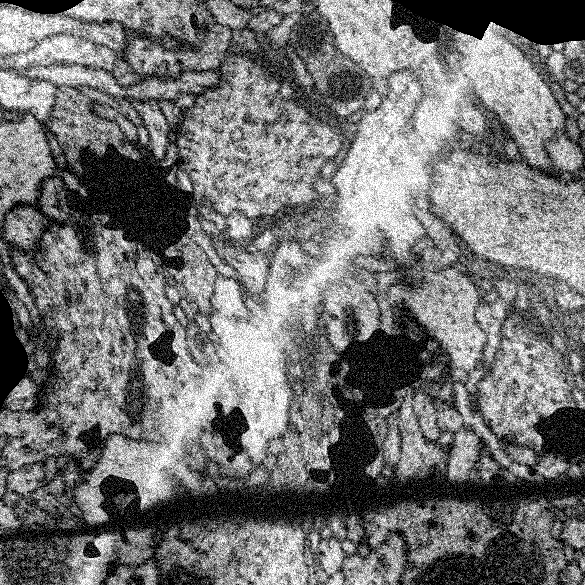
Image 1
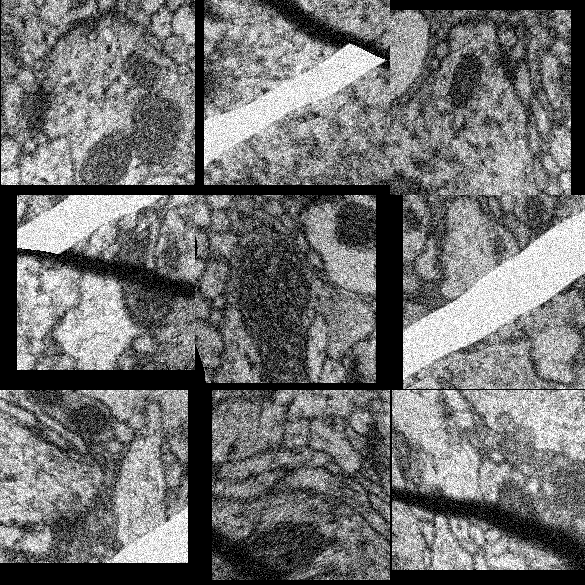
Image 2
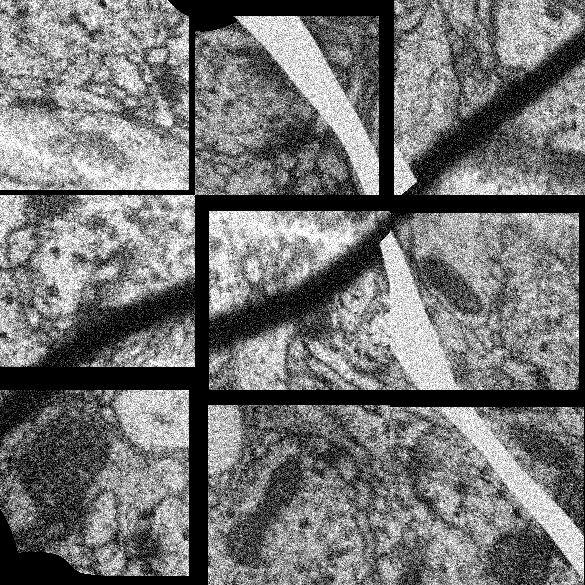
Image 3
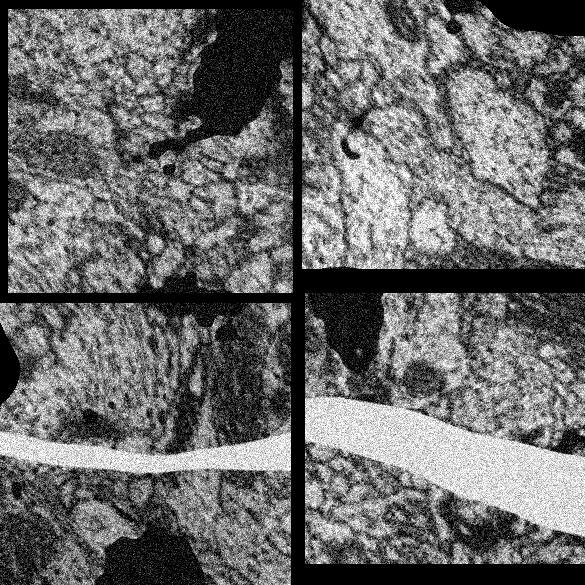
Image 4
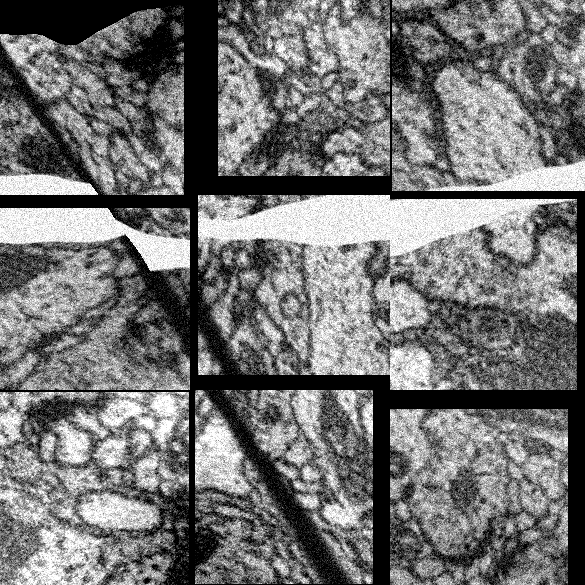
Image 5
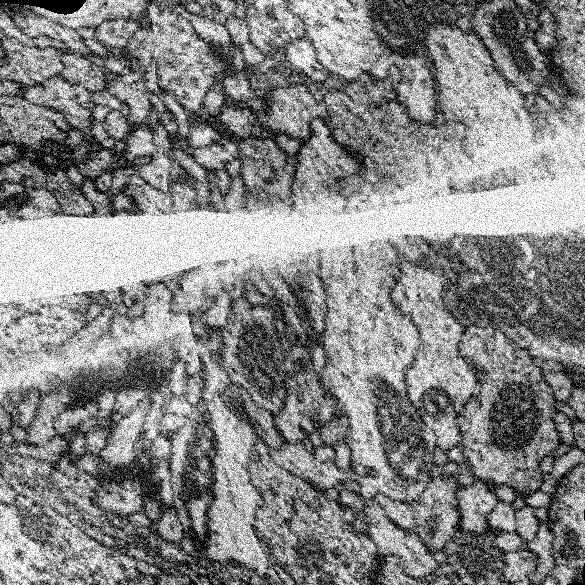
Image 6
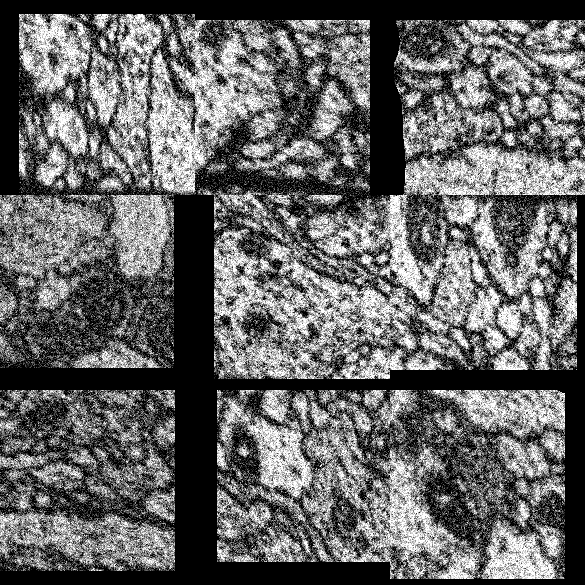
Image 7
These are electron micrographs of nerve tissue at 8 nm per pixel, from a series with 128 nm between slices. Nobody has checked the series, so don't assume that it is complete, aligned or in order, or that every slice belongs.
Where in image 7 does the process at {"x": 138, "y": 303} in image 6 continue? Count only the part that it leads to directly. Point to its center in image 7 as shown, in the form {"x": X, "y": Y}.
{"x": 334, "y": 108}

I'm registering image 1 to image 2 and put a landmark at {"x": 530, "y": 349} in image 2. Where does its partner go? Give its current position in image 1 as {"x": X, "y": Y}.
{"x": 522, "y": 171}

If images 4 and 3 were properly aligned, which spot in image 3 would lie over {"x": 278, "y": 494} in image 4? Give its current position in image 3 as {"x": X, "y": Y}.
{"x": 352, "y": 350}

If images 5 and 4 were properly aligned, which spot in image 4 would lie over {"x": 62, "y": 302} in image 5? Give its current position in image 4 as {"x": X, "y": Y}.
{"x": 61, "y": 251}

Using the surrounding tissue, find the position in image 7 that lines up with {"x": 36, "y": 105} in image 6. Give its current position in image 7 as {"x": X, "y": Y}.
{"x": 478, "y": 110}

